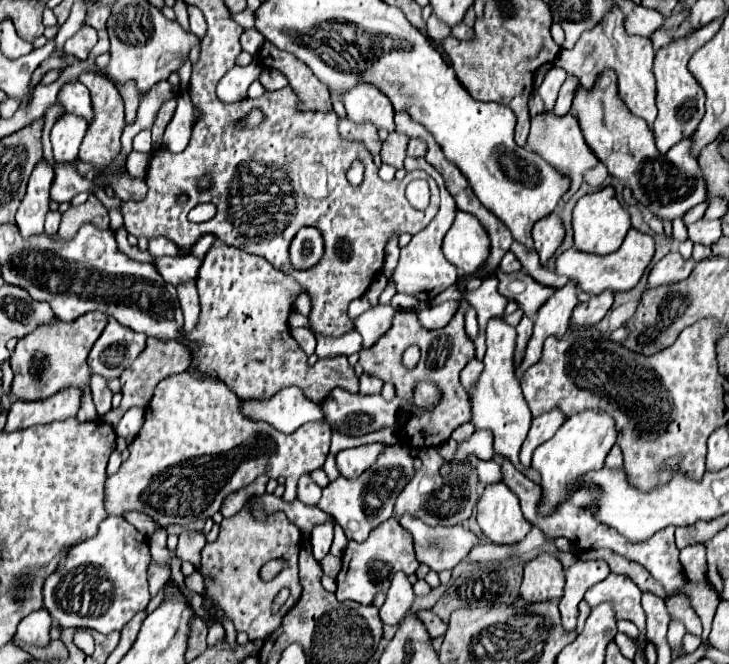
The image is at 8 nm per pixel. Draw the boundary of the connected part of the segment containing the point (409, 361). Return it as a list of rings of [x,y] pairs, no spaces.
[[[416,345],[408,347],[408,349],[404,351],[404,355],[402,355],[402,363],[404,363],[404,367],[408,367],[408,369],[416,367],[416,365],[418,365],[418,359],[420,359],[420,349],[418,349]]]

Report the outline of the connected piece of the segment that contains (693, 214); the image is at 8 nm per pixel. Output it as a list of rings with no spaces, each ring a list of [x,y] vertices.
[[[700,203],[700,205],[696,205],[696,207],[692,207],[684,217],[682,217],[682,221],[684,221],[684,225],[690,225],[690,223],[694,223],[694,221],[698,221],[698,219],[702,219],[702,215],[704,215],[704,211],[706,211],[706,203]]]

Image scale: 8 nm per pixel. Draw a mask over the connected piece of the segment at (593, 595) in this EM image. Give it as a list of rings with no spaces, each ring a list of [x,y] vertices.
[[[610,573],[602,583],[590,587],[584,595],[584,601],[590,607],[596,607],[604,601],[614,605],[618,619],[632,619],[640,631],[640,647],[646,645],[646,613],[641,605],[641,591],[638,585],[626,577]]]

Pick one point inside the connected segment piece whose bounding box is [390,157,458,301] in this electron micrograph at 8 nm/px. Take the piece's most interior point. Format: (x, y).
(422, 271)

